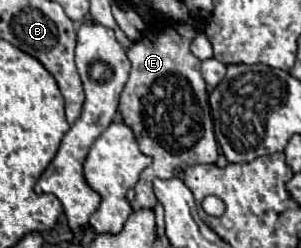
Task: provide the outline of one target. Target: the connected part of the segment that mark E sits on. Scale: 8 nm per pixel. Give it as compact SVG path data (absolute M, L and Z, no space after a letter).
M170 23L170 27L172 31L168 43L152 43L152 39L142 37L128 49L132 71L120 95L118 109L124 123L134 129L140 151L152 157L152 165L140 173L134 187L134 211L152 209L156 205L156 195L152 191L152 181L156 177L172 179L190 165L216 163L218 159L218 143L210 117L206 81L200 73L200 61L190 51L190 43L198 35L198 29L190 23Z

